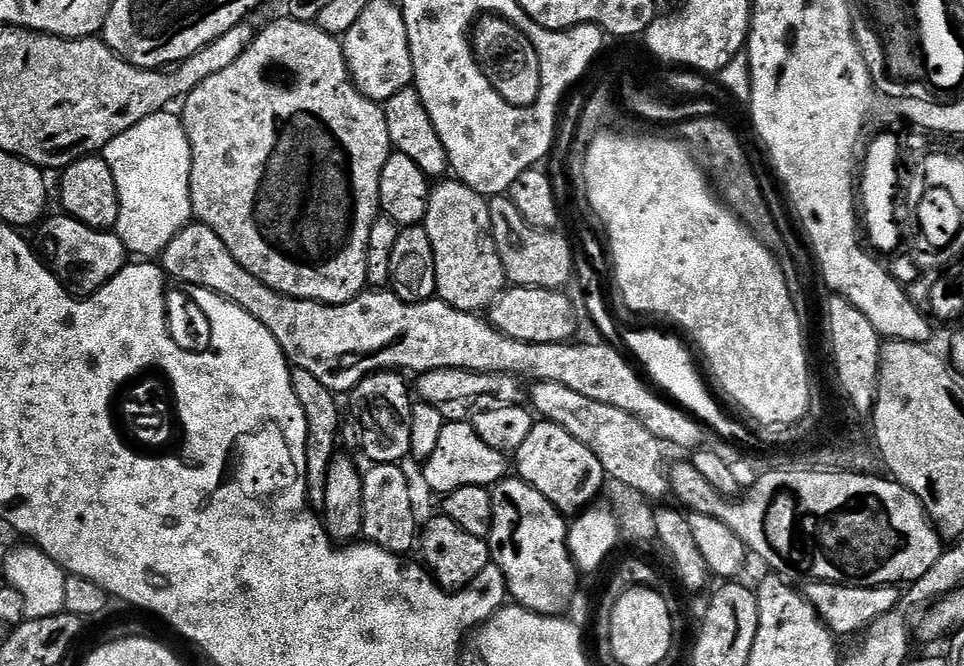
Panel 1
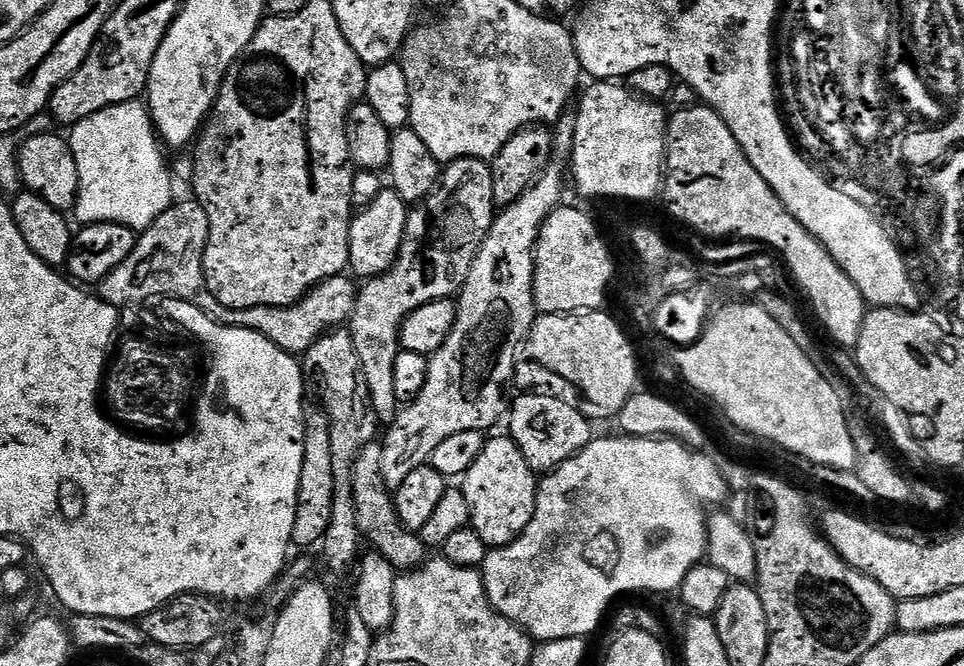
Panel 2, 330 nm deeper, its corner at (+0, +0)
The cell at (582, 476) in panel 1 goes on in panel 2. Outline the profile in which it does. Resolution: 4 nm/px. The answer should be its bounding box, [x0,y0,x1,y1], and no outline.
[511,394,594,466]

